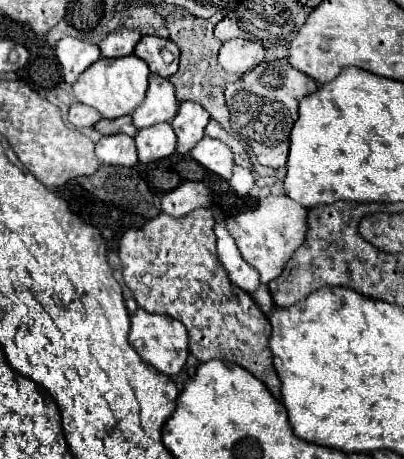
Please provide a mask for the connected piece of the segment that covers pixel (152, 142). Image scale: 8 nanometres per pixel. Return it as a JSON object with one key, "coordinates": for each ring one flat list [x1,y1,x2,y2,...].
{"coordinates":[[163,122,163,124,139,130,135,136,135,142,137,142,137,152,139,152,139,162,147,164,147,162,171,156,175,152,177,136,171,124]]}

